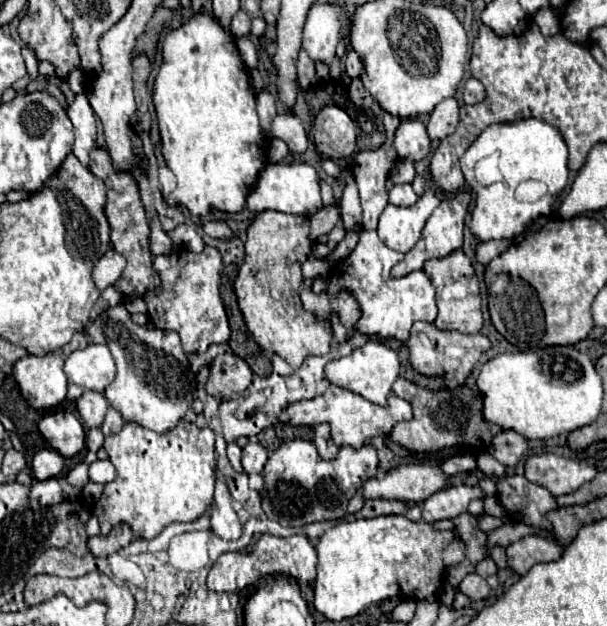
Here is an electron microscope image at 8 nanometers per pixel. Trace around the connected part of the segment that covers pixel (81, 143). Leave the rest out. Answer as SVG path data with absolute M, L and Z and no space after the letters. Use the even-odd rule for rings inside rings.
M85 93L75 95L75 101L69 105L67 115L75 127L73 153L83 165L87 165L89 151L97 147L97 125L95 125L95 115L93 115L93 109L91 109Z

